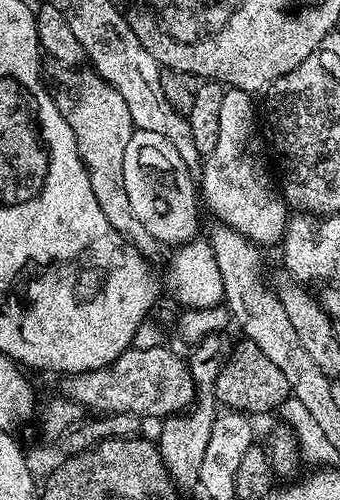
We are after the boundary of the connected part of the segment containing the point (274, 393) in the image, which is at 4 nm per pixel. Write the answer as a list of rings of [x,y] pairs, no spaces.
[[[239,340],[232,345],[231,355],[223,361],[221,372],[217,372],[214,392],[215,401],[220,407],[248,416],[267,414],[291,398],[289,380],[285,380],[281,368],[272,364],[269,356],[265,356],[265,352],[261,352],[261,348],[250,340]]]

